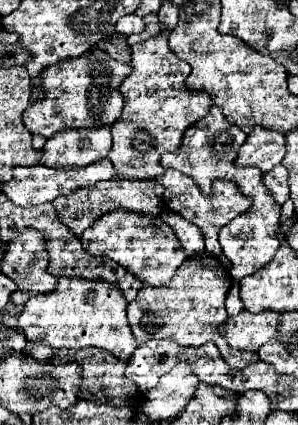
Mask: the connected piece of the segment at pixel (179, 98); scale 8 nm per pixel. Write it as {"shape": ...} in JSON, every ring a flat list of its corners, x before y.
{"shape":[[162,30,150,40,130,48,132,74,120,86,124,110,112,126,114,144,108,154,108,160,114,164,120,178,152,180,160,176,164,170,160,166,160,156,164,152,174,152,182,140,182,132,206,116,214,104,208,92,186,88,186,78,192,72,192,66,170,52,168,32,170,30]]}

